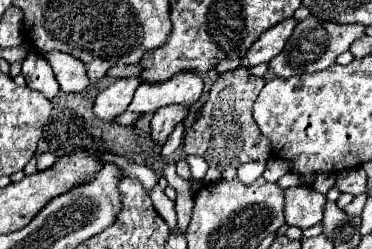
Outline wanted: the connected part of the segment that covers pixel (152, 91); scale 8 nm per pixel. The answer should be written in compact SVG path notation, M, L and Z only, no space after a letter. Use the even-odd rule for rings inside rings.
M191 71L179 73L175 79L161 85L141 83L127 109L143 115L143 113L155 113L155 109L165 105L191 107L199 101L201 91L203 91L203 79L199 75Z

